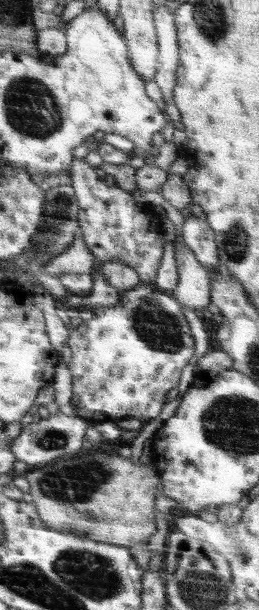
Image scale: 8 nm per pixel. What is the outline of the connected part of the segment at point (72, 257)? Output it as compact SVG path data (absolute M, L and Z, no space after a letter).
M80 233L73 246L47 264L44 270L57 278L63 273L91 274L95 269L95 259L95 253L87 246L87 240Z

